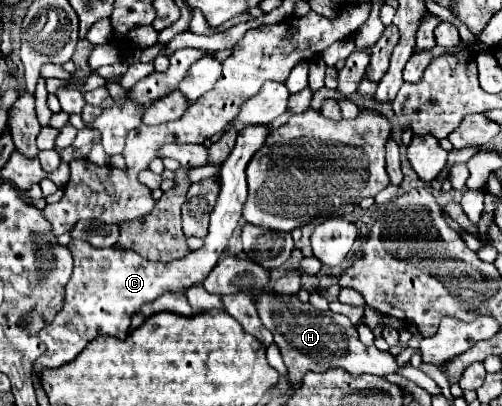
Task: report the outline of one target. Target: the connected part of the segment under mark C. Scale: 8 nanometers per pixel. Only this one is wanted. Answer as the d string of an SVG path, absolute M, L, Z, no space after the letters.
M252 126L244 128L238 134L236 146L220 170L220 194L210 214L208 236L204 238L204 246L200 250L194 250L188 256L172 262L150 262L134 250L122 248L120 244L112 248L94 248L84 240L68 242L68 248L74 256L74 274L66 284L64 310L56 314L52 324L48 324L40 332L40 338L46 344L46 354L38 356L38 360L34 362L34 368L38 372L42 372L44 368L60 368L62 364L72 362L86 348L86 344L98 336L114 336L124 340L130 330L130 320L142 304L154 302L166 292L184 294L188 288L198 286L202 284L202 280L206 280L206 276L212 272L214 264L226 250L228 240L242 216L242 206L248 194L246 166L256 150L264 146L266 132L268 126Z

